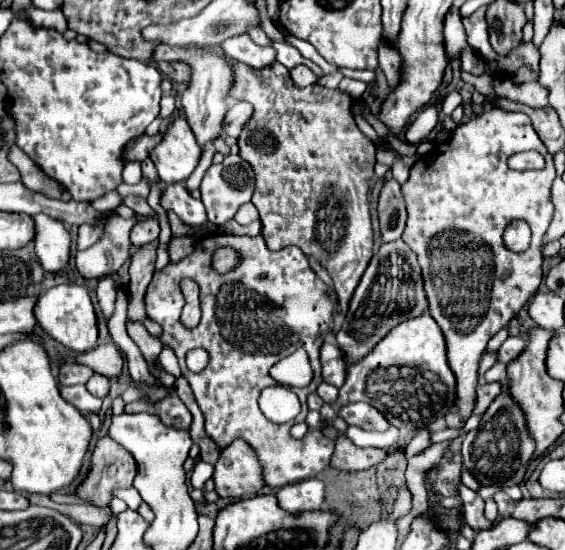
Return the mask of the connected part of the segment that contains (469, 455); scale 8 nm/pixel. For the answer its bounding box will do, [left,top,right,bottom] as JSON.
[460,361,534,485]

